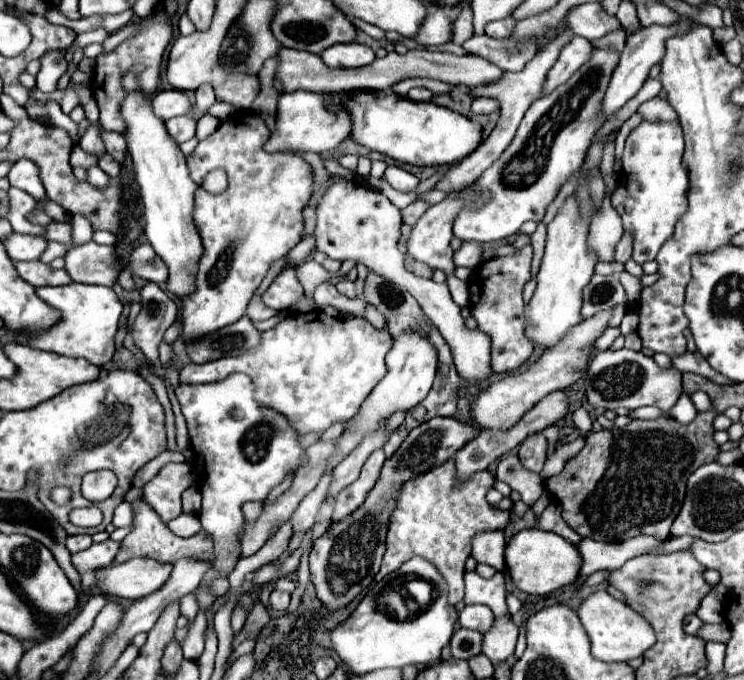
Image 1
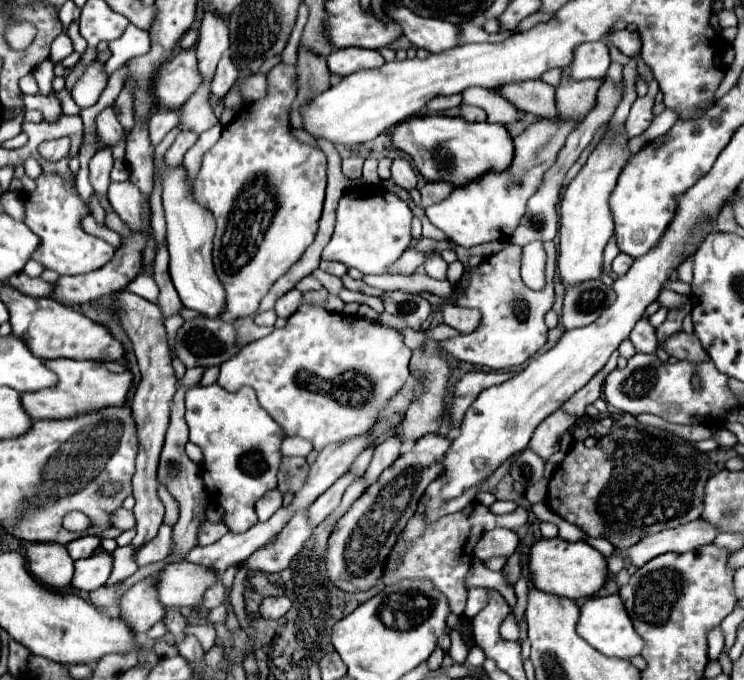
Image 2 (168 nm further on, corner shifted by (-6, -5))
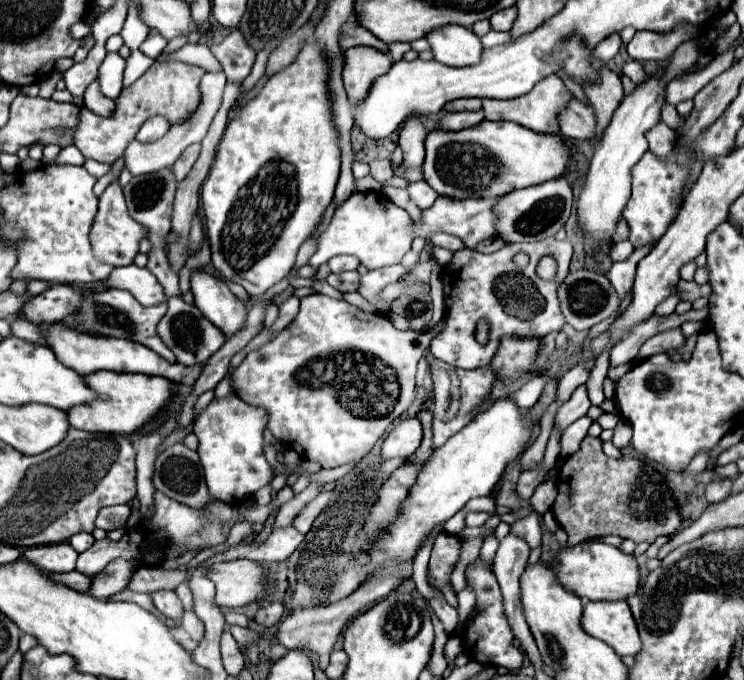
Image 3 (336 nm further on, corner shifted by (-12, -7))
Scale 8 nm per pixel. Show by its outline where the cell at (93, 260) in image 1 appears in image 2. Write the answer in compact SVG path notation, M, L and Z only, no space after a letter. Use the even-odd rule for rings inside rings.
M42 173L36 179L36 189L22 197L26 209L24 223L40 237L40 245L32 253L32 259L46 269L58 275L80 275L104 267L114 257L114 249L104 239L88 235L82 229L82 217L90 215L90 209L80 199L76 185L66 181L60 173Z

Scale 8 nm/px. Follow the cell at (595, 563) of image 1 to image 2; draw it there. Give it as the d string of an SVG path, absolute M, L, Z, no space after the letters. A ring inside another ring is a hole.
M704 519L690 521L686 525L678 525L678 529L668 529L650 537L644 537L638 545L622 551L624 559L630 559L634 565L642 567L650 559L674 551L674 553L686 553L690 549L696 549L698 545L712 543L720 529Z

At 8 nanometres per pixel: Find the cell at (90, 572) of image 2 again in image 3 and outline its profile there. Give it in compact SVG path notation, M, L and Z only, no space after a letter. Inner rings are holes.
M72 571L72 573L60 573L60 575L52 575L54 581L66 585L66 587L72 587L74 591L82 591L86 593L88 591L88 585L92 583L92 577L88 575L80 575L80 571Z

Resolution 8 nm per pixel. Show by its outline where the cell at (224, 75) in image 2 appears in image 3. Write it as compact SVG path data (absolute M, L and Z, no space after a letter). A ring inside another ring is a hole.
M238 29L228 33L228 37L220 45L214 45L212 53L220 61L224 73L226 73L226 79L230 83L244 81L248 77L254 57L256 57L256 53L248 47L248 43L244 41L244 37Z

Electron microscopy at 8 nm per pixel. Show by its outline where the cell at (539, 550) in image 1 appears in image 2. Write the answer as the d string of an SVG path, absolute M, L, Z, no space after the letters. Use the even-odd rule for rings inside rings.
M560 537L554 539L540 539L530 549L530 573L532 581L538 589L554 595L562 595L568 599L580 599L580 597L592 597L596 591L600 591L608 577L608 563L606 557L590 547L586 541L564 541Z

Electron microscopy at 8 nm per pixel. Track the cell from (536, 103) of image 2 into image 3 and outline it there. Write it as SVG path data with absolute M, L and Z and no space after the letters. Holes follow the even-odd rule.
M572 97L566 103L564 111L560 111L558 123L560 123L560 131L562 131L564 137L570 137L570 139L592 139L596 121L594 121L592 109Z

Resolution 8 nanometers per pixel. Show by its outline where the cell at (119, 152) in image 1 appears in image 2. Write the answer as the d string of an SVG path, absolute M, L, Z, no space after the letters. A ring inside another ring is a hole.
M106 107L106 109L102 109L102 111L98 113L98 117L96 117L96 129L98 129L98 133L100 133L100 139L102 139L104 143L108 143L110 147L116 145L116 143L120 141L122 133L124 133L124 131L122 131L122 125L118 123L116 113L114 113L112 107Z

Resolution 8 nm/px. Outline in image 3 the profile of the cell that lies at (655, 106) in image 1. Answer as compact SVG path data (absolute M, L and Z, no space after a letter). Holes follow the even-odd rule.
M628 61L628 63L624 63L622 73L624 73L626 77L630 77L636 85L644 83L644 79L648 77L648 75L646 75L646 71L644 71L644 67L642 67L640 63L636 63L636 61Z

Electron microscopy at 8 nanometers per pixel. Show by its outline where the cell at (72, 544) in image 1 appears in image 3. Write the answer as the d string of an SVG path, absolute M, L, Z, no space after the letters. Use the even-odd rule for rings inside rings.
M76 533L76 535L70 537L68 543L70 543L78 553L82 553L82 551L86 551L88 547L92 547L94 541L96 541L96 539L94 539L90 533Z

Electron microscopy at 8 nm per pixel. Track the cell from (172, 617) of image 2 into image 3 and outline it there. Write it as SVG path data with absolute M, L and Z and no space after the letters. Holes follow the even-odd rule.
M156 591L152 595L152 599L154 599L156 609L164 617L180 621L180 613L184 613L184 607L182 607L182 603L180 603L180 599L178 599L178 595L174 591Z

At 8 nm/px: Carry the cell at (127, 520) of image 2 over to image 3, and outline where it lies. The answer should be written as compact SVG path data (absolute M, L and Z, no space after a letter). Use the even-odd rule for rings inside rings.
M114 505L114 507L106 507L100 509L98 517L96 517L96 527L104 529L104 531L112 531L112 529L120 529L126 525L130 517L130 507L128 505Z

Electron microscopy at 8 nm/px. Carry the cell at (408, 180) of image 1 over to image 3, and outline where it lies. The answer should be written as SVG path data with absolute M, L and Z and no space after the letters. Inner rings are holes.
M410 117L404 129L400 131L400 147L404 153L404 165L408 169L422 167L424 161L424 137L426 131L420 123L420 117Z

